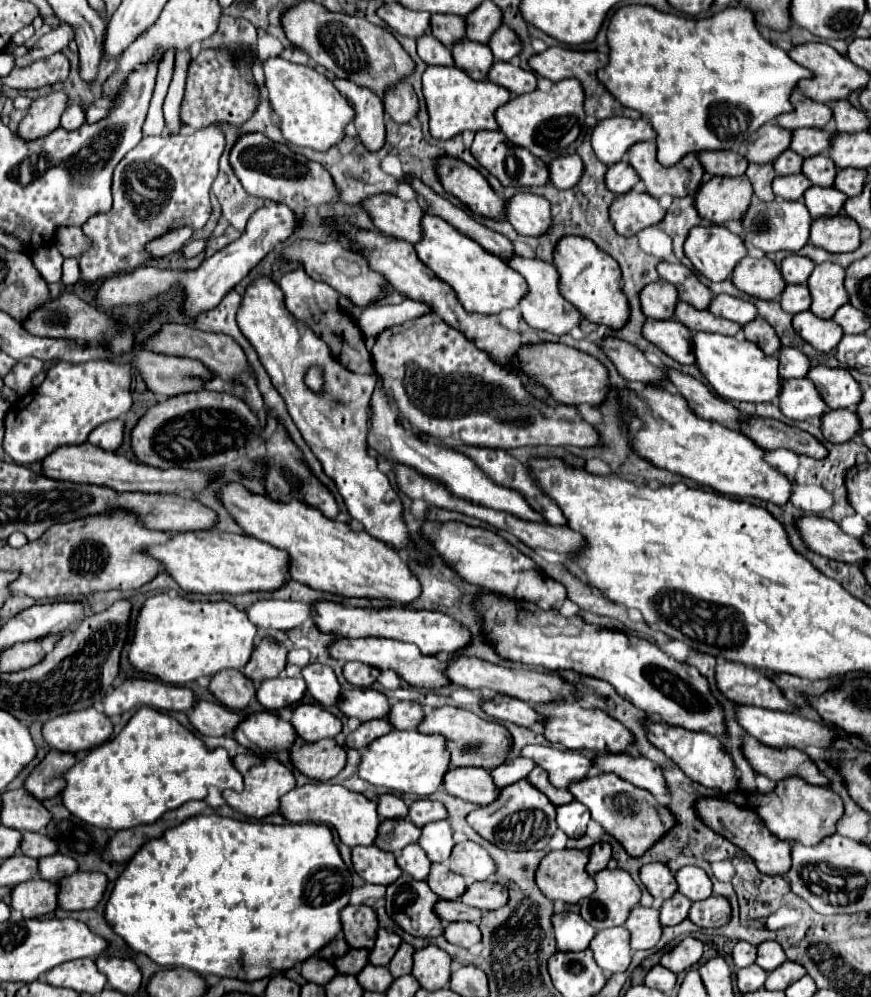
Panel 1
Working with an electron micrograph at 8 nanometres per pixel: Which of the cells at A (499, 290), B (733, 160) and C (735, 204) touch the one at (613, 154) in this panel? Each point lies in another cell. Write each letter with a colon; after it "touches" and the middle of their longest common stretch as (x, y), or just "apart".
A: apart
B: apart
C: apart

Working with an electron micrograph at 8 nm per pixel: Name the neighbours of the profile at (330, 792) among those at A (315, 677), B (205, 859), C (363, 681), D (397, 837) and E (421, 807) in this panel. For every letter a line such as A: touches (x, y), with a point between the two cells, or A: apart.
A: apart
B: touches (312, 822)
C: apart
D: touches (377, 832)
E: apart

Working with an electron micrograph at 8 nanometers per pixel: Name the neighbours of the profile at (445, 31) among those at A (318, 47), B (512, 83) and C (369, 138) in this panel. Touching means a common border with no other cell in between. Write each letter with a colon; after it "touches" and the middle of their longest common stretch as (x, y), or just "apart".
A: apart
B: apart
C: apart

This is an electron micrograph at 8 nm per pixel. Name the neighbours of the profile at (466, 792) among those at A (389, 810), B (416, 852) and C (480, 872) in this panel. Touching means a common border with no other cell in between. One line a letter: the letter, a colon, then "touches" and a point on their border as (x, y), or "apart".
A: apart
B: apart
C: apart

